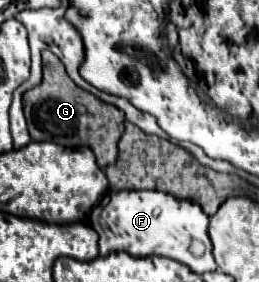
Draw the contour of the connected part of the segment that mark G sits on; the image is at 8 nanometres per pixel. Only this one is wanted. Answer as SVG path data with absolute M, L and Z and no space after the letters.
M42 51L42 83L22 95L22 107L34 141L54 141L64 147L90 147L96 163L104 169L118 159L118 141L124 133L124 115L118 107L100 101L88 91L80 89L62 67L62 61L52 51Z

